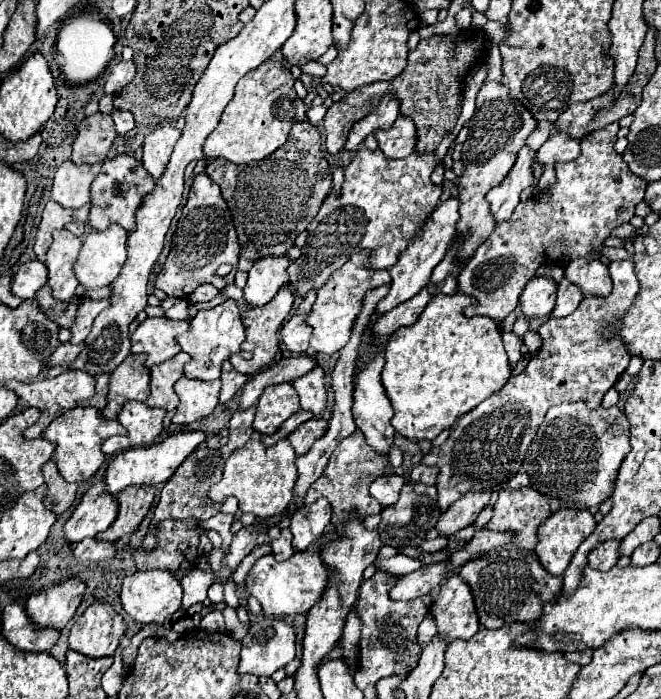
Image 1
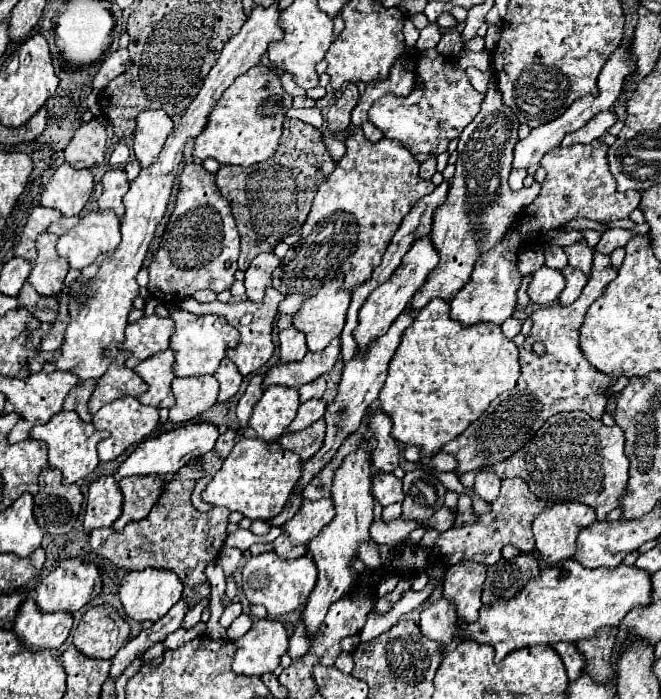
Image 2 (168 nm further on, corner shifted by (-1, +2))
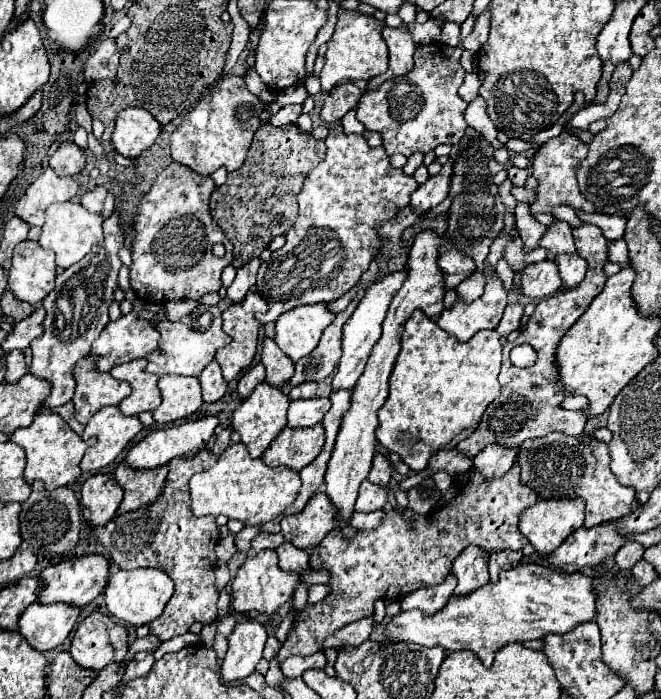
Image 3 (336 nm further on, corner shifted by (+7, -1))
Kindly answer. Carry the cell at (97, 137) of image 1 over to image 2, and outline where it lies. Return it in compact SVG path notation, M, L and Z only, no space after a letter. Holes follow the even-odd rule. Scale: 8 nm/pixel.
M94 117L76 129L70 145L64 149L64 157L76 169L100 165L106 157L106 139L106 127L102 125L100 117Z

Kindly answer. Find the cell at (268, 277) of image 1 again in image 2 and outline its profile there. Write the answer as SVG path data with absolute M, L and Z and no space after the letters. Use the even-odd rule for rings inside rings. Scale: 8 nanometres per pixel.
M274 253L258 255L246 271L246 295L250 301L262 301L266 289L272 285L272 271L280 265L280 259Z

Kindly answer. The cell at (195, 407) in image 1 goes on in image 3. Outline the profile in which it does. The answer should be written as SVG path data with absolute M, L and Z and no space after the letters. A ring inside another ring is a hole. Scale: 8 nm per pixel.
M162 376L158 380L162 404L152 412L158 424L170 424L186 418L202 406L200 382L188 376Z

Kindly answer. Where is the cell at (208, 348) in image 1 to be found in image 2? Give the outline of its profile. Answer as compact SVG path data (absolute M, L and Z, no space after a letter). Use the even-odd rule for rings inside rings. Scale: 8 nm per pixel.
M176 307L170 317L176 323L176 331L170 337L170 349L176 351L176 365L174 365L176 375L178 377L214 375L220 361L226 355L226 349L232 349L238 343L236 327L232 327L222 315L194 315L180 307ZM176 315L180 315L178 323L176 323Z

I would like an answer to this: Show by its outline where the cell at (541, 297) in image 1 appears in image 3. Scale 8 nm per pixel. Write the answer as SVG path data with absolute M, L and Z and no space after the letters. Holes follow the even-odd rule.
M542 260L530 264L522 270L522 294L528 298L548 298L562 288L562 278L558 274L558 266L552 260Z

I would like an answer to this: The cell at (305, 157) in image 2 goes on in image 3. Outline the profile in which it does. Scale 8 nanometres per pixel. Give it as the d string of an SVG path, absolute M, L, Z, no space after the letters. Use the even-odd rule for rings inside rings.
M264 124L254 134L251 147L260 147L260 152L256 152L256 160L250 158L246 162L246 176L228 174L226 184L218 186L210 196L210 216L218 220L218 226L234 244L234 268L258 258L274 236L288 232L288 226L296 220L296 194L300 192L304 174L316 162L322 162L326 154L324 140L316 140L294 124L278 128Z

